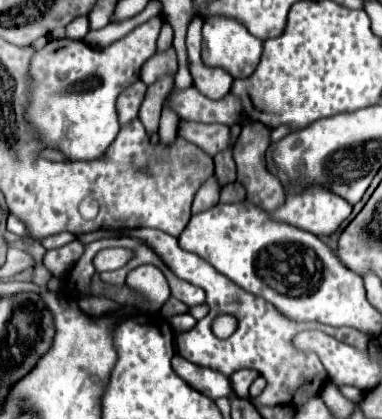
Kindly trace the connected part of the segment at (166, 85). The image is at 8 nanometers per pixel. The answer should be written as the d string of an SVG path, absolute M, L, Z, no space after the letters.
M162 78L160 82L148 86L148 94L140 106L140 120L146 128L146 134L152 136L158 132L158 120L160 120L160 112L162 112L162 104L166 94L174 88L174 80L172 78Z

